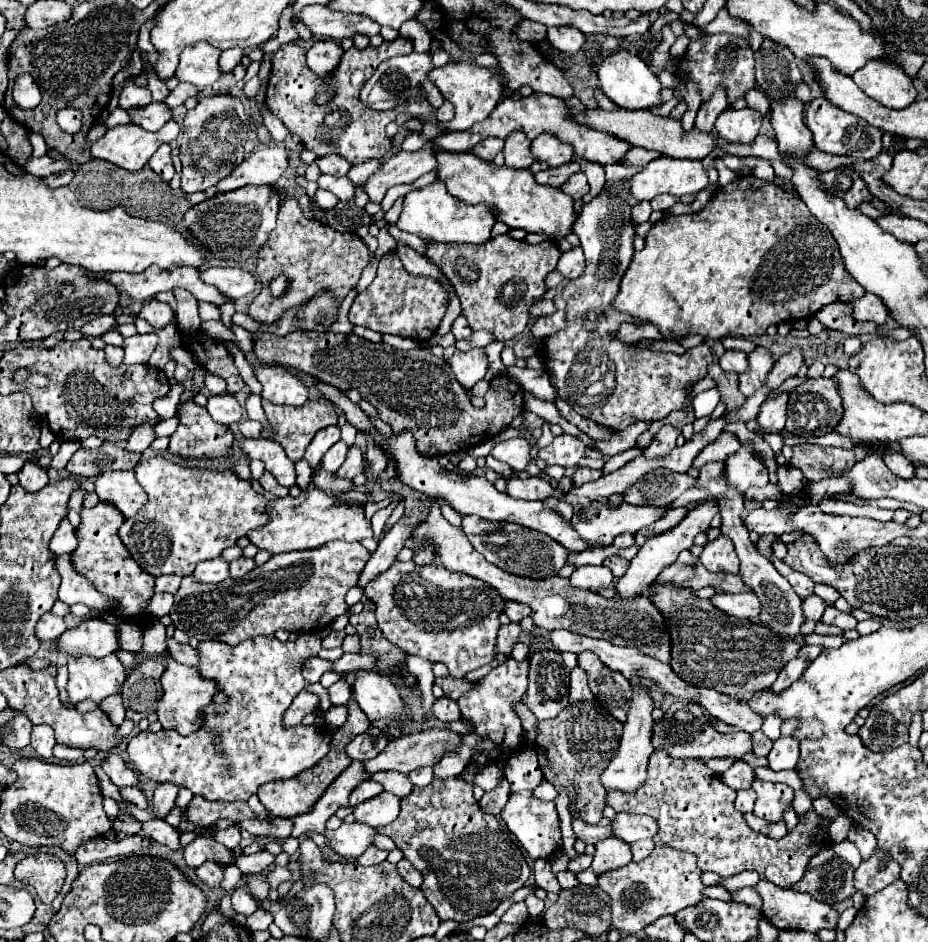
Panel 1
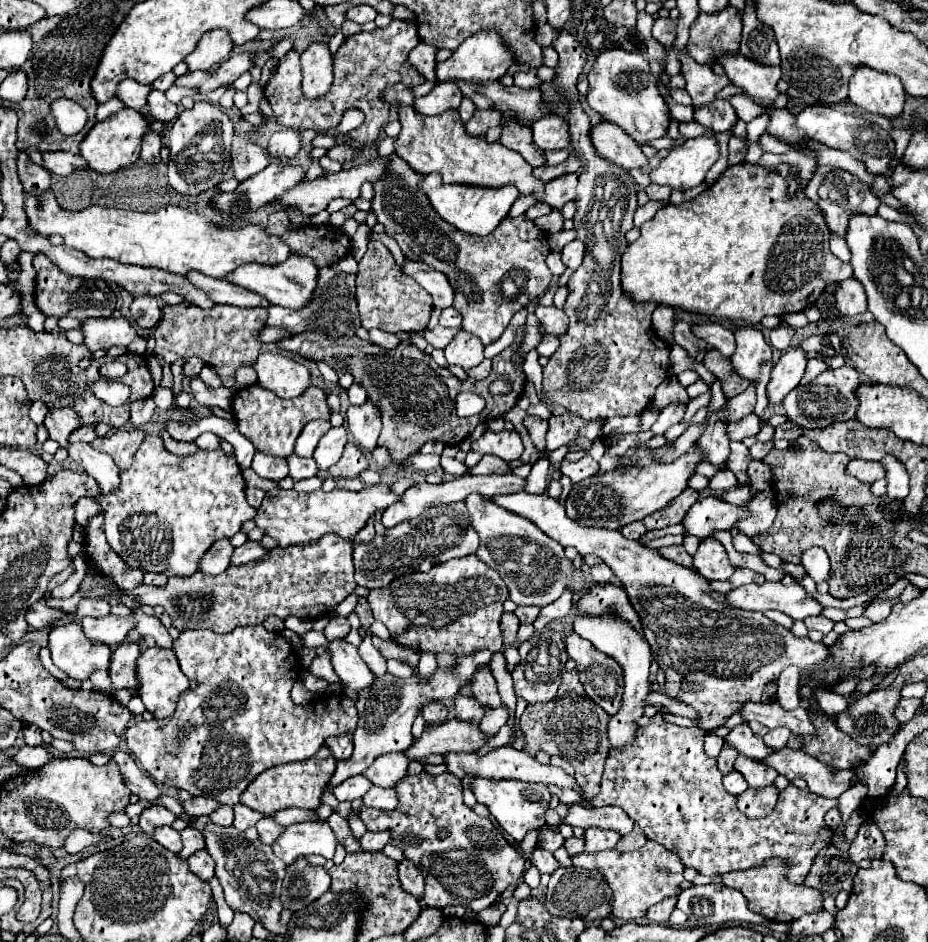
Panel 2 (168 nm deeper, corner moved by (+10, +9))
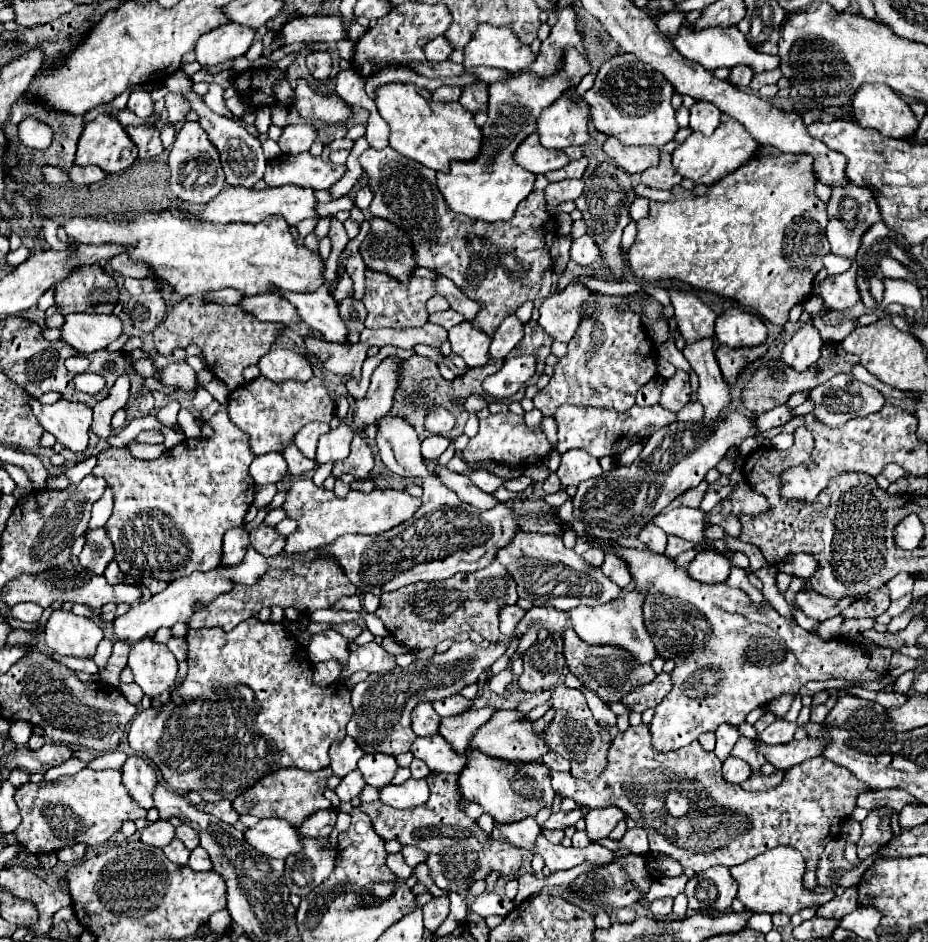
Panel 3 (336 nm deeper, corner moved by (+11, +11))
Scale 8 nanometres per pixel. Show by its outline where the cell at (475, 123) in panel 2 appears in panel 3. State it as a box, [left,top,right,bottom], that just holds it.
[461,80,487,114]

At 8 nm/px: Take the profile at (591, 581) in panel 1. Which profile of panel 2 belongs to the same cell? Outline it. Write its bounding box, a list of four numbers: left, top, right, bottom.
[590,564,612,584]

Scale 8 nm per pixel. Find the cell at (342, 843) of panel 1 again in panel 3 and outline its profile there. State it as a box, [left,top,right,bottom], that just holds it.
[245,818,301,858]

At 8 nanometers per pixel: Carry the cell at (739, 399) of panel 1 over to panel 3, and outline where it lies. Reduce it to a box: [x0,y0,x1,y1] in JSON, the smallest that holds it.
[715,344,767,384]

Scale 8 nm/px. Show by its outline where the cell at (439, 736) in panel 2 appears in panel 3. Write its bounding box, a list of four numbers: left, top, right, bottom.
[469,710,549,762]

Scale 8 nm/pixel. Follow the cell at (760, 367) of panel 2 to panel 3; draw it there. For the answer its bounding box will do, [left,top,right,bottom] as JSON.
[715,308,767,348]

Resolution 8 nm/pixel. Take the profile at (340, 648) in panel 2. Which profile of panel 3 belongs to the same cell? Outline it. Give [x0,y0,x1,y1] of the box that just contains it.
[307,630,349,666]

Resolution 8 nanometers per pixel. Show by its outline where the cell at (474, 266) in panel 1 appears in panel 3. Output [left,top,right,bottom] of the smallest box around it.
[361,148,557,336]

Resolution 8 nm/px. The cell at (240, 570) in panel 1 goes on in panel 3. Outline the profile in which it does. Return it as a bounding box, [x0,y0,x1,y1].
[251,526,285,556]

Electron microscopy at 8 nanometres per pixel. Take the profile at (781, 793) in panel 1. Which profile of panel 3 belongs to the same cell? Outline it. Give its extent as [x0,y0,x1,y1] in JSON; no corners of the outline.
[731,736,765,772]

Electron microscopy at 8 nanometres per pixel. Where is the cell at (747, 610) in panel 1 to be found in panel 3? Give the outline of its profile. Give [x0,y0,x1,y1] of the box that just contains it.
[797,590,859,622]

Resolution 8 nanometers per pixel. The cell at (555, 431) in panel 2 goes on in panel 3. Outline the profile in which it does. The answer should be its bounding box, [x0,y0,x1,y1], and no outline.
[555,404,677,458]

